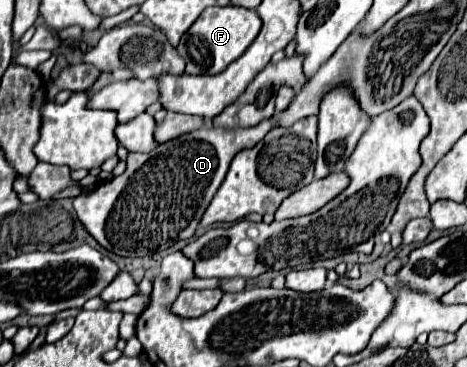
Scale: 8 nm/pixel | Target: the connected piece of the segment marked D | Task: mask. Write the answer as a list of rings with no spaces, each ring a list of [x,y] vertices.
[[[262,120],[258,126],[248,128],[236,128],[236,130],[224,130],[214,126],[198,128],[190,134],[182,134],[182,138],[174,138],[170,142],[158,144],[154,150],[146,154],[128,154],[128,168],[122,176],[112,178],[106,184],[98,184],[96,190],[90,196],[76,196],[74,208],[78,214],[78,220],[86,226],[86,230],[110,252],[116,252],[118,256],[148,256],[158,250],[170,248],[178,240],[188,240],[196,234],[196,228],[200,224],[202,214],[206,212],[212,196],[220,188],[228,166],[232,158],[248,144],[254,146],[260,142],[268,130],[274,128],[272,120]]]

